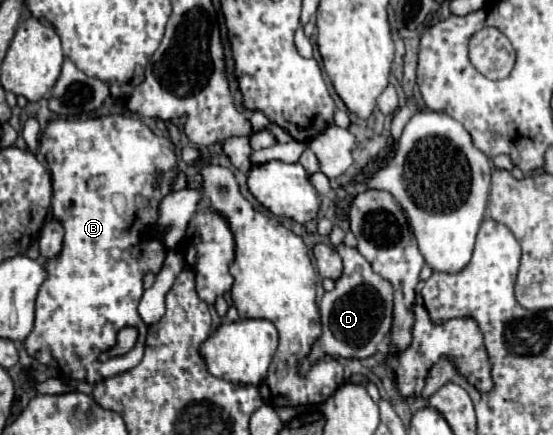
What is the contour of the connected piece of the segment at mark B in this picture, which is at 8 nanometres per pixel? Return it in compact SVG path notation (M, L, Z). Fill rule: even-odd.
M123 114L95 116L87 120L51 120L47 122L39 138L39 150L45 156L51 172L51 210L53 218L59 220L65 228L65 240L59 258L47 262L49 278L37 294L35 328L27 336L25 348L37 362L55 368L71 380L97 384L103 378L131 370L143 358L147 326L137 314L137 304L143 296L143 276L147 272L159 274L167 256L163 240L155 234L159 202L173 190L173 182L177 176L177 154L171 140L153 134L151 128L139 118ZM157 172L161 172L163 176L159 178L159 188L153 188L153 178ZM125 326L137 328L139 336L135 348L121 356L111 356L109 360L99 362L99 354L109 352L117 344L117 334Z

